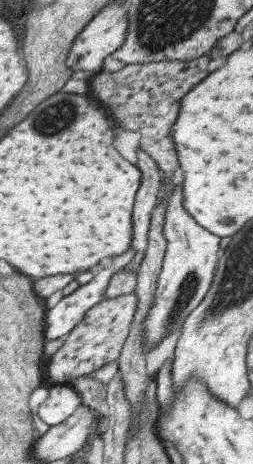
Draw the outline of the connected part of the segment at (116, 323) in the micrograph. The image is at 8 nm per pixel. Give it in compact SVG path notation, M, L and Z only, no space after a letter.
M134 293L125 294L92 306L84 320L67 334L64 344L48 360L46 376L56 384L73 382L78 377L84 377L109 362L118 361L124 348L126 339L131 331L131 322L134 321L138 308L138 296Z

